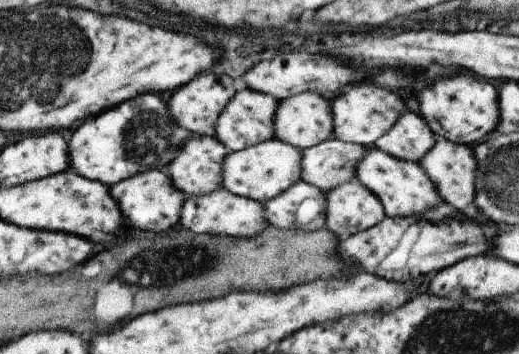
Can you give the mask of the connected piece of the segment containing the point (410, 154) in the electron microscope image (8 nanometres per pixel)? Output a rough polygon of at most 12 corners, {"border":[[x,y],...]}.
{"border":[[405,111],[373,147],[420,162],[436,133]]}

